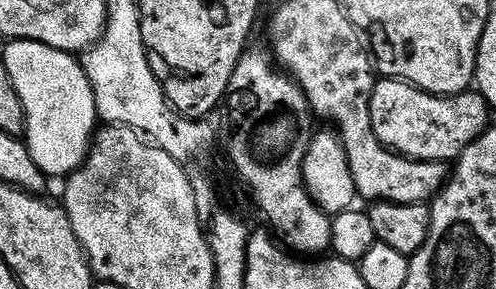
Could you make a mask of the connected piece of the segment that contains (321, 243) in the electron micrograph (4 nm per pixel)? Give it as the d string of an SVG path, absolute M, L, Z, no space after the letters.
M250 45L235 64L235 72L231 72L227 91L229 122L233 125L233 135L229 138L229 158L242 184L249 189L254 204L265 213L270 226L268 229L290 251L301 256L317 256L330 249L331 218L315 205L305 191L305 180L301 172L309 140L315 133L315 115L309 109L309 101L300 84L294 82L284 69L278 68L272 53L264 45L261 46Z

